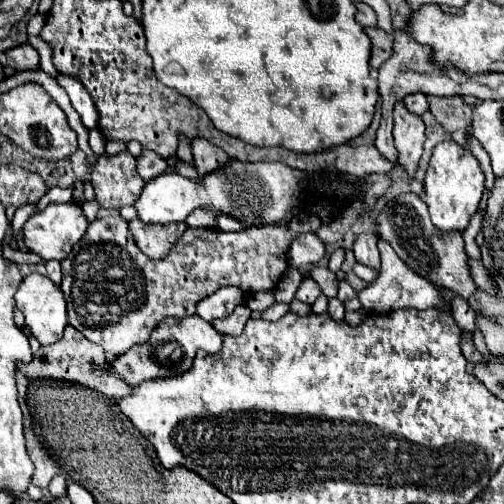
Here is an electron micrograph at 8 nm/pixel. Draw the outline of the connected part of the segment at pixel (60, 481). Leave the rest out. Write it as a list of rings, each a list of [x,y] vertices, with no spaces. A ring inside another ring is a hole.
[[[59,473],[57,477],[53,477],[53,481],[49,483],[49,493],[57,499],[57,497],[65,497],[67,493],[67,475],[65,473]]]

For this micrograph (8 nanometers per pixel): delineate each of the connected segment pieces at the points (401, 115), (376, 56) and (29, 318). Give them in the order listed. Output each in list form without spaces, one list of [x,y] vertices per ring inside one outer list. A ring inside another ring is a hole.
[[[403,101],[395,103],[393,117],[395,117],[393,137],[395,147],[399,151],[399,165],[403,165],[409,175],[413,175],[425,143],[425,123],[421,117],[405,109]]]
[[[367,27],[365,33],[371,39],[371,67],[379,69],[381,63],[385,63],[385,59],[389,59],[389,55],[391,55],[393,35],[385,33],[379,27]]]
[[[31,273],[27,277],[23,277],[17,293],[15,293],[15,303],[21,309],[21,313],[25,315],[25,323],[29,325],[29,329],[33,331],[35,339],[41,345],[51,345],[55,341],[61,339],[63,329],[67,327],[69,319],[67,319],[67,303],[65,297],[61,293],[61,289],[45,275],[39,273]]]

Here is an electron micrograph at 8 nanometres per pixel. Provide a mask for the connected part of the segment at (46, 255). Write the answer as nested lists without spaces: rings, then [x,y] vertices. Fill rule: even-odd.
[[[69,201],[69,203],[51,203],[47,205],[41,213],[37,215],[31,215],[29,221],[23,225],[23,233],[25,233],[25,247],[37,255],[43,257],[43,261],[49,261],[49,259],[65,259],[73,245],[85,235],[89,227],[89,221],[81,209],[79,203],[75,201]]]

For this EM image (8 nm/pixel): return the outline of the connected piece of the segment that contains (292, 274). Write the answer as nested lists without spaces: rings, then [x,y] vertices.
[[[289,267],[273,291],[276,302],[290,304],[295,298],[300,282],[304,279],[303,276],[303,272]]]

